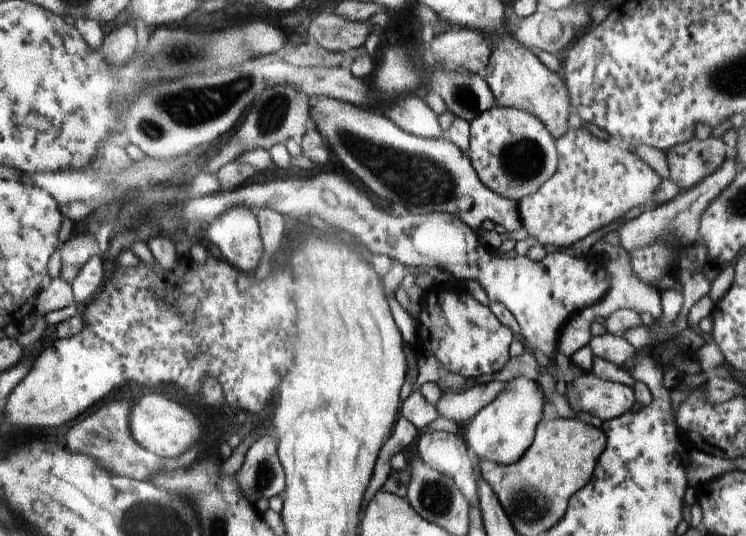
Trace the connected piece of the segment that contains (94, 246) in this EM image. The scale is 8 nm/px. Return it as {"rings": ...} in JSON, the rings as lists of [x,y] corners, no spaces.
{"rings":[[[76,236],[70,238],[60,247],[60,256],[62,256],[62,272],[59,276],[64,279],[73,279],[78,271],[92,258],[99,254],[99,245],[92,236]]]}

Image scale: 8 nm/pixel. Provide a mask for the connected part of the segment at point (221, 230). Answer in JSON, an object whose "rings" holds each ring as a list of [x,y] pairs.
{"rings":[[[236,206],[209,223],[206,231],[224,260],[230,265],[236,264],[242,272],[250,272],[258,266],[265,249],[262,248],[258,223],[250,208]]]}

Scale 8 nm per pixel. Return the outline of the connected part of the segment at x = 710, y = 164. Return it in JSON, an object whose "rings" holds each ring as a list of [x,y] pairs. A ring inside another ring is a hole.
{"rings":[[[710,135],[706,140],[692,138],[665,151],[670,182],[676,182],[684,190],[702,183],[710,174],[718,171],[728,158],[729,151],[723,138]]]}

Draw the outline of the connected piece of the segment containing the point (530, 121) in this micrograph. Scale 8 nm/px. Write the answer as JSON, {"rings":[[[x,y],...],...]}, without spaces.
{"rings":[[[495,104],[490,110],[473,115],[469,121],[467,156],[480,180],[492,192],[519,202],[536,191],[558,170],[559,153],[555,137],[547,125],[532,113]]]}

